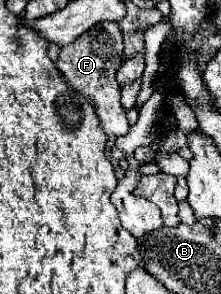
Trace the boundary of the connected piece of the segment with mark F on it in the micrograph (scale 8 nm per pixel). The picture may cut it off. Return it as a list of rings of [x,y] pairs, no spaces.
[[[105,20],[105,22],[99,22],[99,24],[91,26],[87,32],[83,32],[71,46],[65,46],[59,52],[59,60],[57,60],[57,68],[63,74],[63,78],[75,90],[79,90],[79,94],[83,94],[91,102],[91,106],[95,108],[99,124],[101,124],[101,128],[103,128],[103,132],[107,136],[123,136],[123,134],[129,132],[129,120],[125,116],[125,108],[121,106],[121,86],[119,86],[117,78],[115,78],[115,72],[121,66],[121,60],[119,60],[121,52],[123,52],[123,36],[119,32],[119,26],[117,26],[117,22],[107,22]]]

